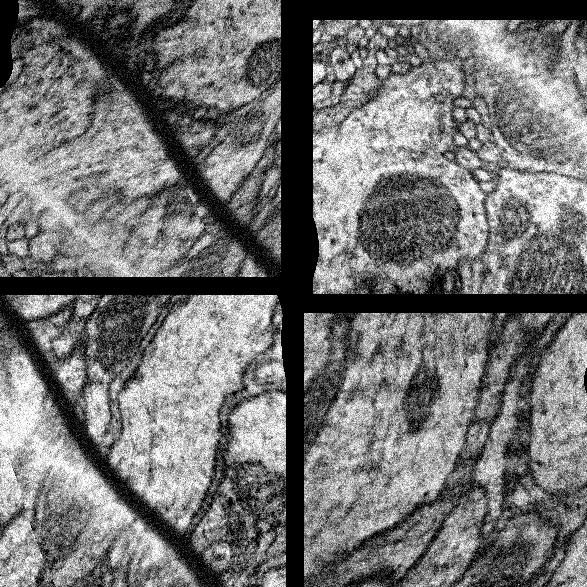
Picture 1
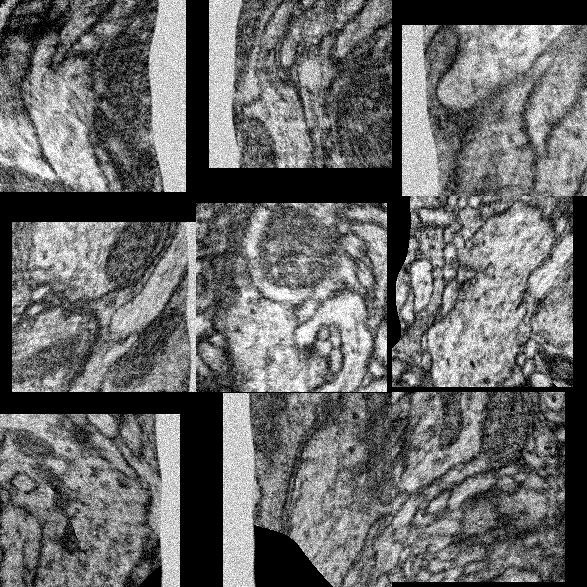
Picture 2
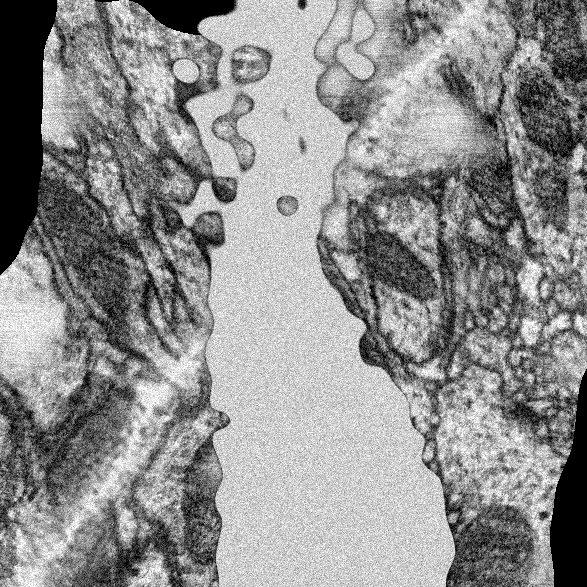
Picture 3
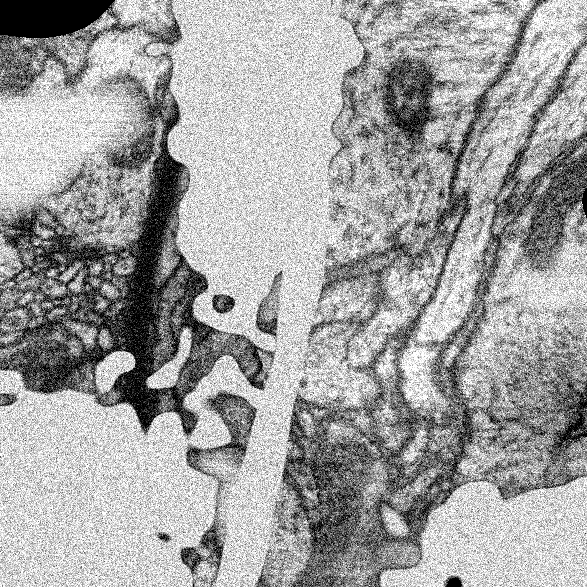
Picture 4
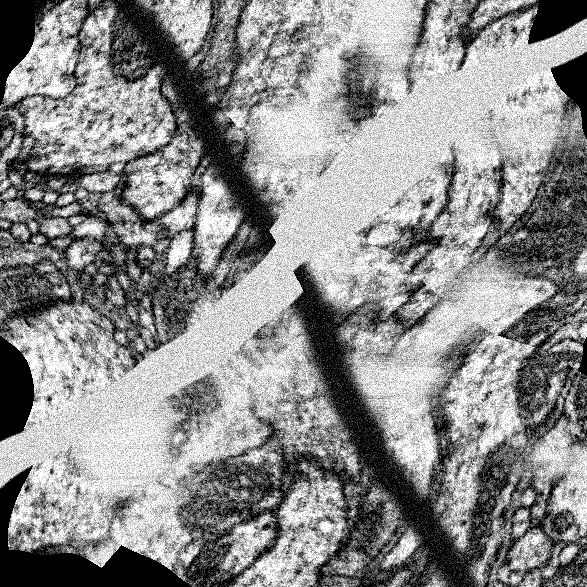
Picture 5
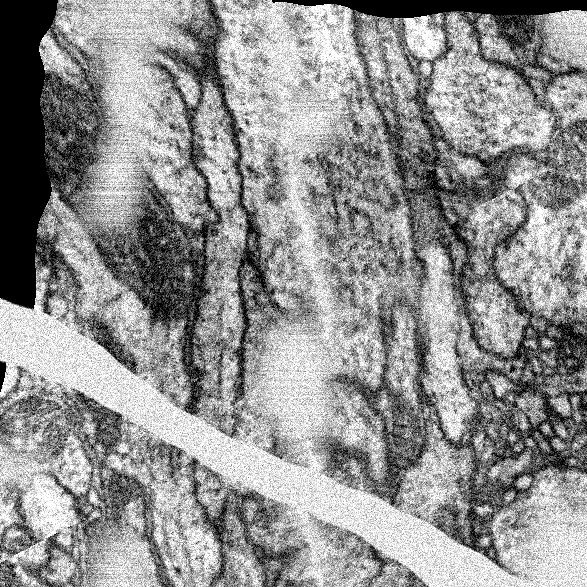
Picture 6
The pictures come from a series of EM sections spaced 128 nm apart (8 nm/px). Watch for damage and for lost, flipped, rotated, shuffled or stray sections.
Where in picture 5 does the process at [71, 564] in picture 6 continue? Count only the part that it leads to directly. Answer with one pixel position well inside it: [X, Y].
[532, 550]

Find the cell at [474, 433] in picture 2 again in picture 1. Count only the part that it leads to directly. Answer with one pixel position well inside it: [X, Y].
[73, 55]

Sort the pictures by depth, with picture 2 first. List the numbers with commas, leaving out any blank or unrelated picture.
2, 3, 1, 4, 5, 6

